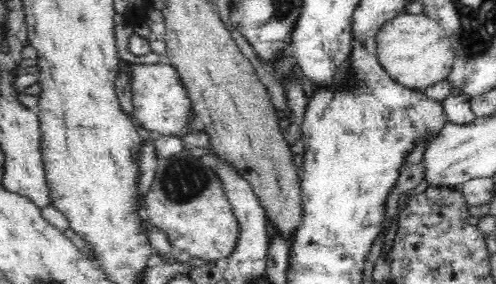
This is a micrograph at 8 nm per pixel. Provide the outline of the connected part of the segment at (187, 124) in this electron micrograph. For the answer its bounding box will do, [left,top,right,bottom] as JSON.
[129,62,196,139]

